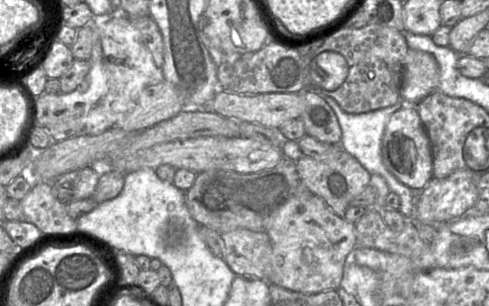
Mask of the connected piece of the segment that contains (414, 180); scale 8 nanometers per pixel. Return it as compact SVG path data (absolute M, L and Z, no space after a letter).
M405 104L390 116L382 137L381 156L386 169L414 192L433 178L431 143L415 105Z

